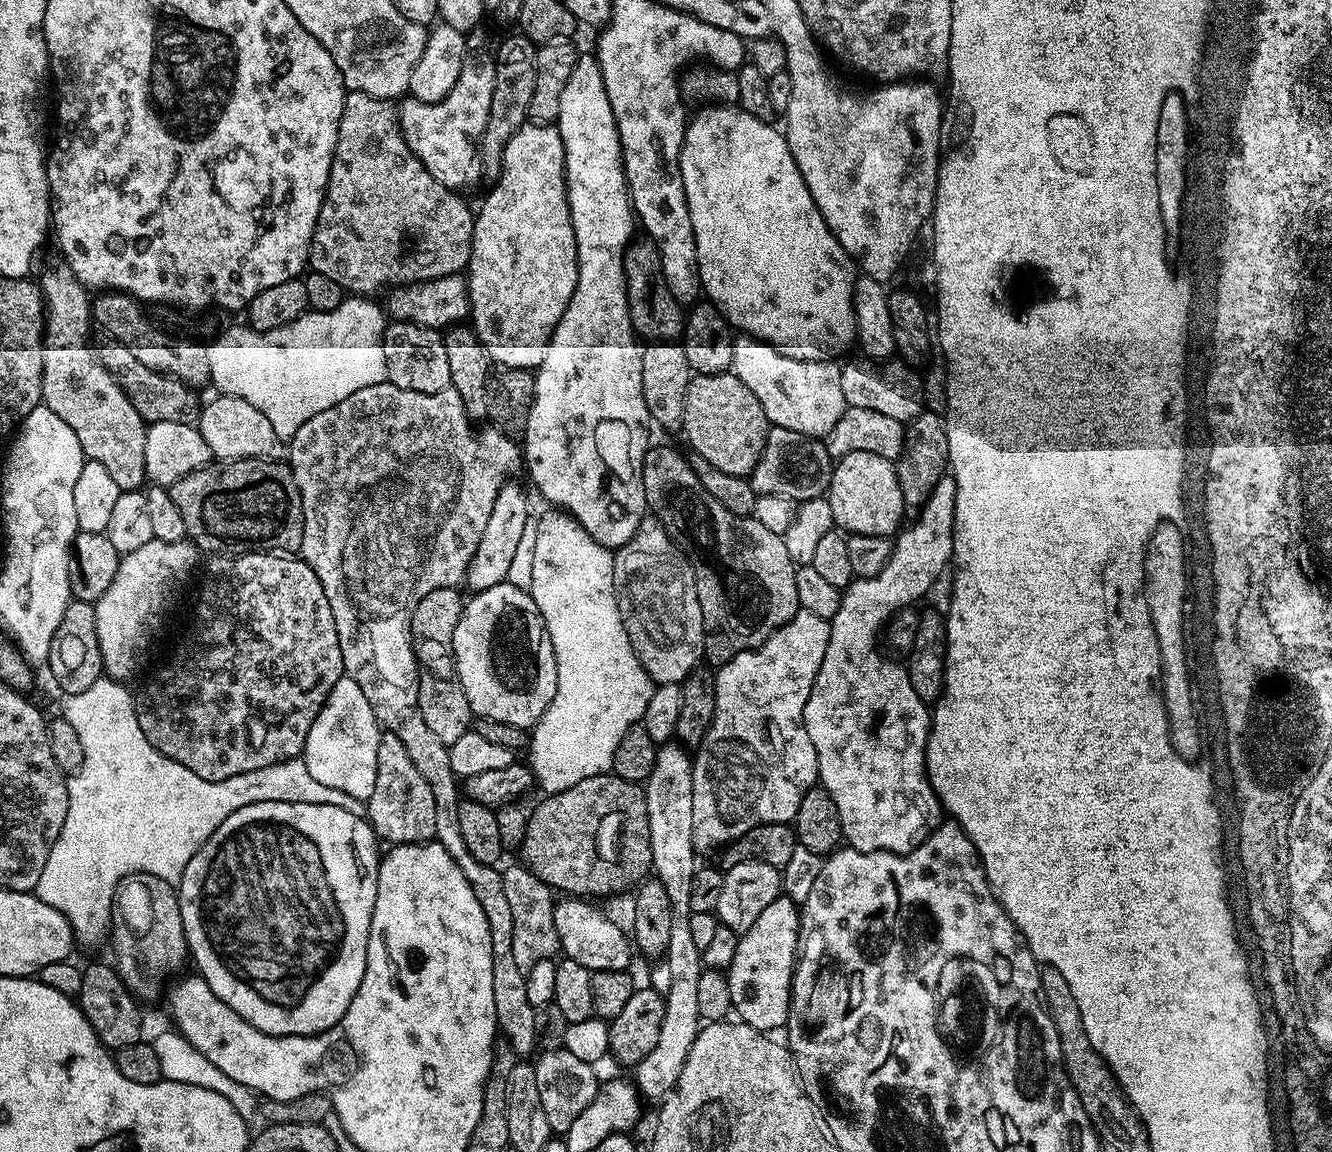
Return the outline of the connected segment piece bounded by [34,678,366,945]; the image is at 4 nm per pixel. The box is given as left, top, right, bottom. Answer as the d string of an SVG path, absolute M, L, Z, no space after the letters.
M102 678L94 682L90 690L68 696L62 712L63 719L78 730L84 757L82 766L68 780L66 822L50 850L50 858L46 858L46 867L42 870L42 878L38 878L34 894L68 919L77 945L96 944L107 934L108 919L111 916L113 919L114 897L121 880L135 872L145 872L175 885L182 878L190 858L194 858L214 830L218 830L218 826L222 826L222 822L226 822L226 818L242 806L250 806L254 802L306 802L338 806L342 810L350 810L350 814L355 816L365 815L365 801L350 798L350 794L342 794L342 790L334 790L331 786L322 786L322 782L316 781L310 770L306 770L300 758L264 766L250 774L236 774L234 778L218 782L198 778L194 770L186 770L186 766L163 756L149 742L146 734L142 734L133 693L124 688L127 687L119 680Z

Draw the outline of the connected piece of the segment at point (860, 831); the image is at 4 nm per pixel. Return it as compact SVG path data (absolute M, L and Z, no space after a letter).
M950 472L945 473L945 476L942 477L938 483L935 484L934 490L931 492L928 502L924 504L924 507L919 509L917 513L917 520L913 522L909 528L906 526L901 527L899 531L895 533L894 539L891 541L892 546L892 556L886 562L886 566L882 566L882 570L878 573L877 576L866 576L863 578L853 579L852 583L848 585L847 588L843 589L840 605L838 606L838 610L835 614L830 618L830 642L826 646L826 654L822 658L822 666L818 666L818 674L814 678L814 686L810 690L810 698L806 702L806 710L804 711L804 725L806 726L806 734L810 734L810 742L814 742L814 750L818 754L818 766L820 767L820 779L819 783L828 791L830 794L830 798L834 798L834 806L838 806L838 818L842 822L842 830L844 831L844 840L846 841L847 847L857 848L860 852L899 852L901 854L906 852L911 852L914 847L914 836L919 837L921 835L920 827L924 824L924 816L928 816L931 814L935 808L938 808L938 801L936 799L936 794L932 790L932 785L928 783L928 774L924 766L924 747L926 746L926 742L928 741L928 730L930 727L930 708L929 705L925 702L924 699L919 696L919 694L914 690L914 686L910 682L910 678L908 677L908 669L905 667L903 663L900 664L896 660L884 660L884 656L882 653L876 649L876 640L878 644L878 637L881 635L882 629L888 623L888 617L895 614L895 612L900 608L907 608L909 606L915 605L917 602L916 599L923 597L926 592L930 590L931 583L934 582L936 578L940 576L940 573L945 571L949 567L951 558L952 558L952 550L954 548L954 530L956 529L956 496L957 496L957 482L956 479L952 476Z

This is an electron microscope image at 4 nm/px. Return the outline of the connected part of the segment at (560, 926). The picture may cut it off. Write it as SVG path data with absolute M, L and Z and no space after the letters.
M564 898L554 910L554 930L560 939L560 952L567 959L586 966L591 973L598 970L625 970L634 957L634 944L627 931L623 932L610 917L584 898Z

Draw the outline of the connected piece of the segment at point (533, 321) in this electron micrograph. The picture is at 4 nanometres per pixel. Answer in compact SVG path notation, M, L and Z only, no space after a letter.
M526 122L512 135L510 142L506 142L506 150L502 154L500 163L500 176L491 185L488 197L484 200L480 212L475 213L476 225L472 231L472 257L466 269L468 281L468 297L472 303L470 324L474 329L475 339L487 349L489 357L496 360L497 365L504 368L526 368L535 370L539 368L542 358L548 349L548 342L552 338L552 332L558 326L566 306L576 289L578 282L578 250L576 249L576 235L572 225L572 215L568 205L568 186L564 178L564 147L562 146L562 134L556 124L542 124L539 122Z

